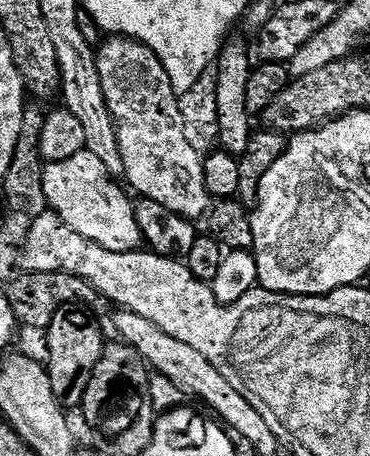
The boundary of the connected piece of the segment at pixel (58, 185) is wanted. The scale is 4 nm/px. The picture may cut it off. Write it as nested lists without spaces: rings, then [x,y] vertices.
[[[84,150],[65,162],[50,162],[44,167],[43,181],[48,209],[77,230],[81,238],[89,238],[89,242],[97,242],[97,246],[105,246],[105,250],[114,253],[134,252],[144,243],[135,217],[136,205],[123,193],[124,185],[111,175],[97,154]]]

